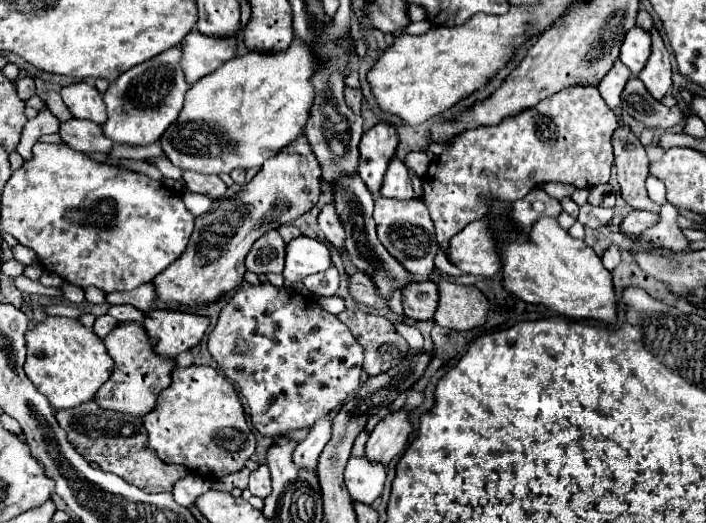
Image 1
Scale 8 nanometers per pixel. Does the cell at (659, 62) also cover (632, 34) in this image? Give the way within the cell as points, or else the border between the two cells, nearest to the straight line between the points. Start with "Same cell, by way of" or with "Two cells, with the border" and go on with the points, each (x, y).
Two cells, with the border (638, 76), (638, 74), (645, 68), (645, 65), (647, 64), (647, 61), (649, 60), (651, 54), (652, 39), (650, 36), (650, 31)

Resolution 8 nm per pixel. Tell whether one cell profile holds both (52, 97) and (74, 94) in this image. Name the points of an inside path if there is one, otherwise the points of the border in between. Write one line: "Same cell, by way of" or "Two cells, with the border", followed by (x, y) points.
Two cells, with the border (60, 93), (60, 96), (63, 98), (64, 104), (69, 108), (69, 111), (73, 114), (73, 118)

